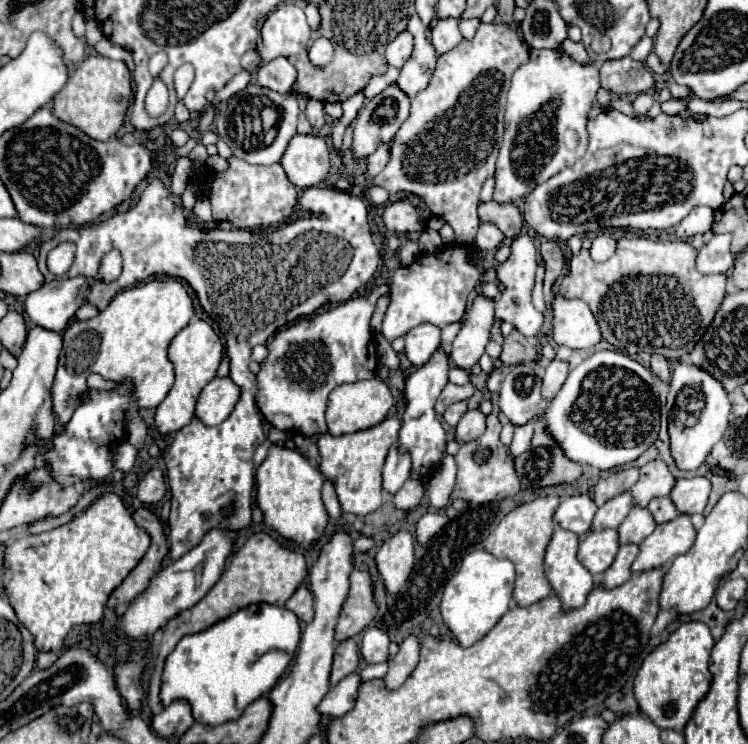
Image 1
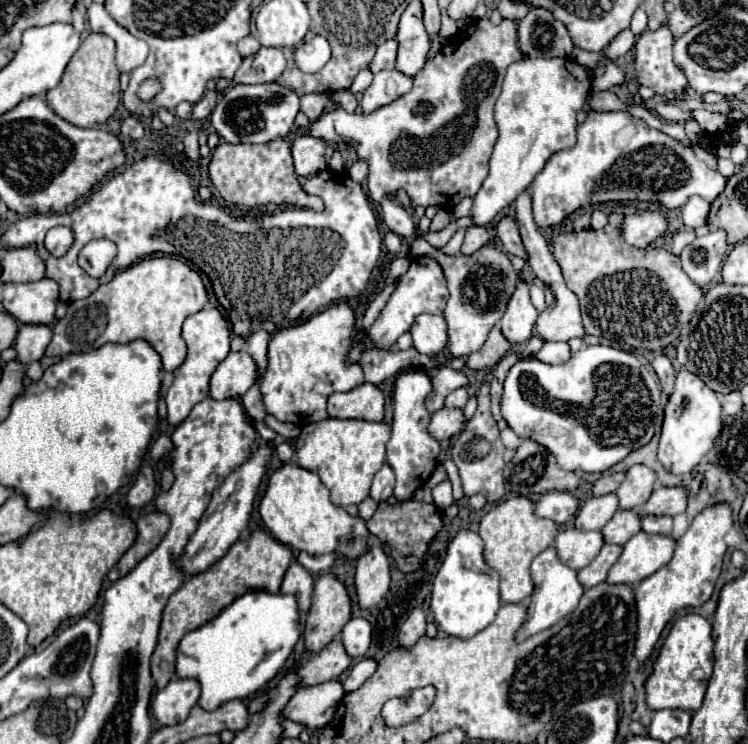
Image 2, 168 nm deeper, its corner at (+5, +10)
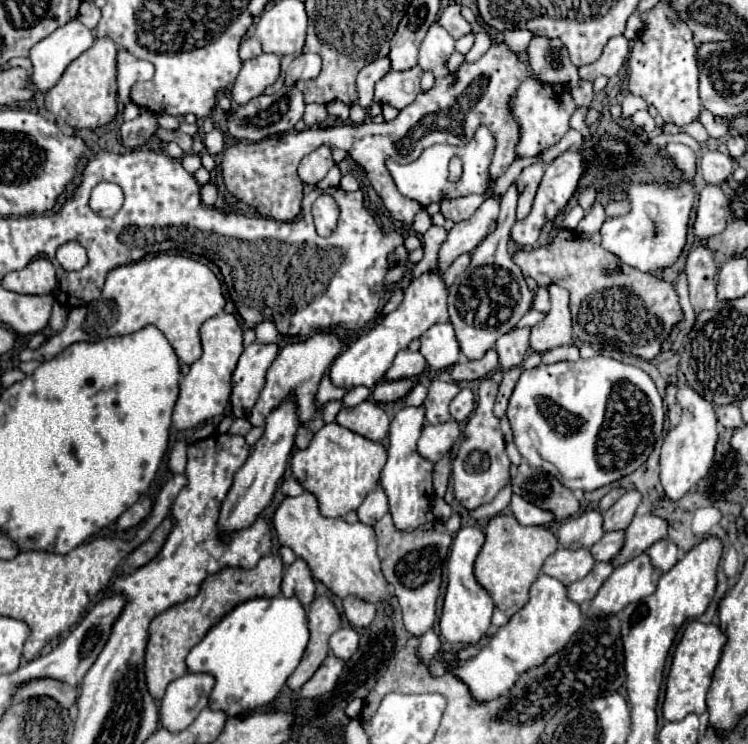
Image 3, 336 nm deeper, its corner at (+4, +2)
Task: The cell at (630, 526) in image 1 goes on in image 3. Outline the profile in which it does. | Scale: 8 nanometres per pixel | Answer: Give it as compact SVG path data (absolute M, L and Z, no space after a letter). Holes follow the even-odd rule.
M613 530L613 532L605 532L603 538L591 546L591 554L595 560L613 560L619 552L621 546L625 544L625 530Z

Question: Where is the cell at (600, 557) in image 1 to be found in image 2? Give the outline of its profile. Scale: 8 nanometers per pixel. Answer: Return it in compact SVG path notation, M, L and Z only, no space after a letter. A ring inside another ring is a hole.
M566 528L556 536L556 554L562 564L568 564L574 570L582 570L596 558L602 544L604 540L600 532Z

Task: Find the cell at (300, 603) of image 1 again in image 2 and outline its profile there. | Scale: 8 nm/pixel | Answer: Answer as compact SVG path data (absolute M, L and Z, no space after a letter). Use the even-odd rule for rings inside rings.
M292 562L284 574L284 582L282 582L280 592L296 596L298 608L302 612L308 612L310 604L312 604L312 592L314 592L314 582L312 582L310 572L302 564Z

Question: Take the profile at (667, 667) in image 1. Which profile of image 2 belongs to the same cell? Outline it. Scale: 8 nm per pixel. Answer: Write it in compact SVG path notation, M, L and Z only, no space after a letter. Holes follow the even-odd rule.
M686 614L680 616L654 664L654 672L646 682L646 704L650 710L698 710L702 706L708 678L711 677L714 664L714 640L712 640L712 626L700 614Z

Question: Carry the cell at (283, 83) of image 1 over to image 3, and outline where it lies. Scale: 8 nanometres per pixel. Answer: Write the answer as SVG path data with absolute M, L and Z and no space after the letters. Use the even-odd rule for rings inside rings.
M259 54L243 62L243 68L233 84L231 96L235 104L245 104L251 98L265 92L279 78L279 56L277 54Z

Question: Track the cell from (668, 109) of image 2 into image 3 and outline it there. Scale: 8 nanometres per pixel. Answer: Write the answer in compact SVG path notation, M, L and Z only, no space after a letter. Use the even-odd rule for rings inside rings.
M707 110L703 111L702 122L707 131L711 134L711 137L716 139L725 136L731 124L731 121L718 124L713 114Z

